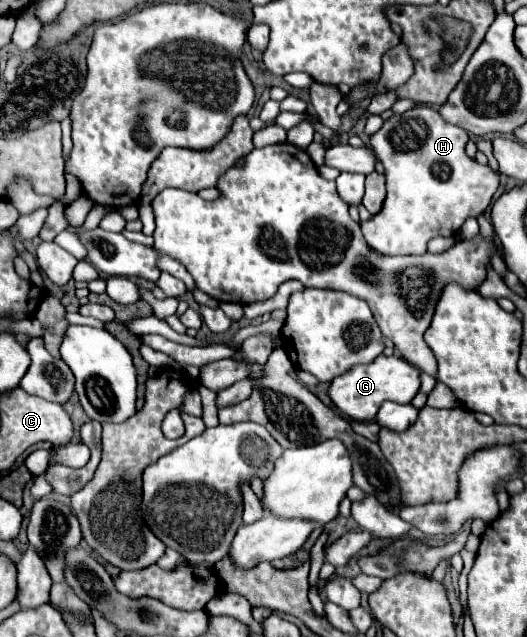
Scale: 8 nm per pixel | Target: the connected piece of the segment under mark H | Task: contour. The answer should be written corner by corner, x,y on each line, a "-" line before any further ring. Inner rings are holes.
414,106
404,114
394,114
382,130
370,136
370,146
384,166
386,200
382,210
360,226
376,252
424,254
432,238
458,234
468,216
480,216
486,210
500,178
490,166
480,166
464,152
466,142
468,134
446,124
430,106

